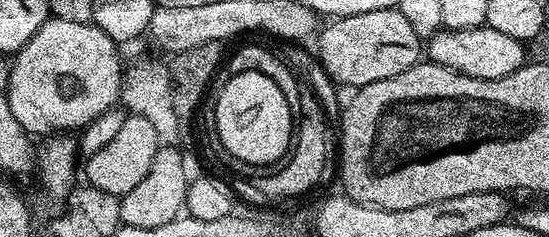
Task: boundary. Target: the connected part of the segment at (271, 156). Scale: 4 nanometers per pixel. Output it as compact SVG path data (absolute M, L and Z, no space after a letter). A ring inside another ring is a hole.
M260 71L235 73L225 79L227 81L218 93L218 102L212 113L220 143L224 143L224 147L244 163L273 165L288 151L294 126L294 117L288 111L284 91L280 91L268 75L260 75Z

